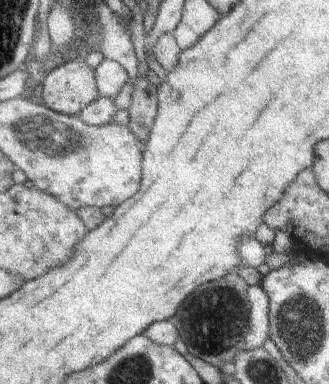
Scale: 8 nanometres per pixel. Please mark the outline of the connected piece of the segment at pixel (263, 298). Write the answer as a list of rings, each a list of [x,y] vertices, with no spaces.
[[[249,286],[249,329],[244,350],[263,348],[269,338],[269,298],[262,286]]]

